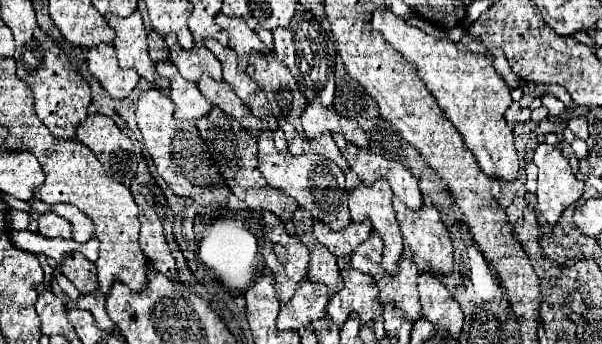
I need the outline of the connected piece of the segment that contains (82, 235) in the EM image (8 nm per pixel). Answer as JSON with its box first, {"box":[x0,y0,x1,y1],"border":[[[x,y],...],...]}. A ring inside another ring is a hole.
{"box":[52,204,94,242],"border":[[[56,204],[52,206],[52,210],[72,224],[72,238],[76,242],[88,242],[90,238],[94,238],[94,224],[92,220],[88,220],[88,216],[84,216],[84,212],[68,204]]]}

